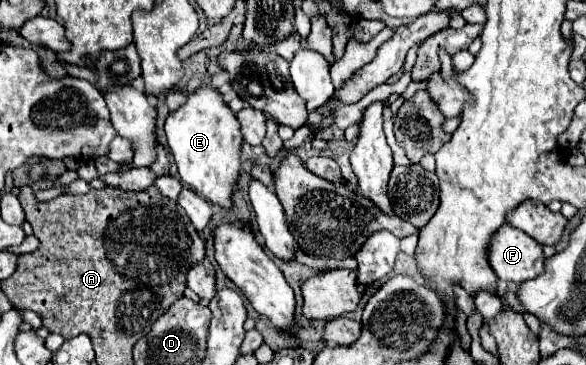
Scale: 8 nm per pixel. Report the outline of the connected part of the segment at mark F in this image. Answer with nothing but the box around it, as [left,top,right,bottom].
[489,225,545,283]

